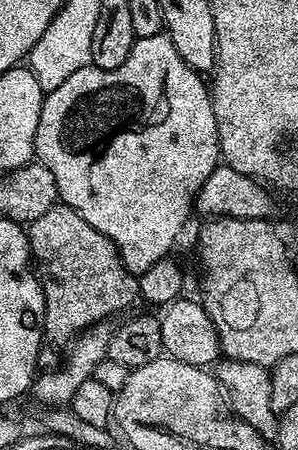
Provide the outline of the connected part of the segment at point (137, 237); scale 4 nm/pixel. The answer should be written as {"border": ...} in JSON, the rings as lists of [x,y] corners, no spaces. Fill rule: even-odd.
{"border":[[[163,32],[156,36],[137,39],[128,60],[124,60],[120,68],[102,70],[93,64],[85,66],[80,68],[80,72],[72,72],[72,76],[68,76],[68,80],[64,80],[60,88],[49,91],[43,97],[40,124],[36,124],[34,158],[41,162],[44,168],[48,168],[48,172],[52,172],[52,180],[56,180],[61,205],[73,208],[77,214],[84,216],[84,220],[88,220],[88,224],[92,224],[92,228],[96,228],[96,232],[104,232],[108,240],[115,242],[124,268],[128,268],[135,276],[148,272],[152,264],[156,264],[171,253],[174,241],[181,236],[186,221],[189,220],[190,214],[192,215],[194,197],[202,189],[204,180],[208,180],[208,176],[212,176],[212,172],[220,165],[214,103],[211,91],[207,83],[206,86],[202,83],[202,78],[203,75],[199,71],[184,64],[180,52],[176,52],[176,44],[172,44],[170,35]]]}

